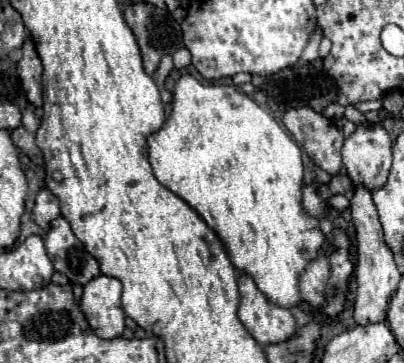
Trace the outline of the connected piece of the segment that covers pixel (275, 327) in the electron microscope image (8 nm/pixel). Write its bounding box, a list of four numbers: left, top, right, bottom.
[238,275,296,345]

